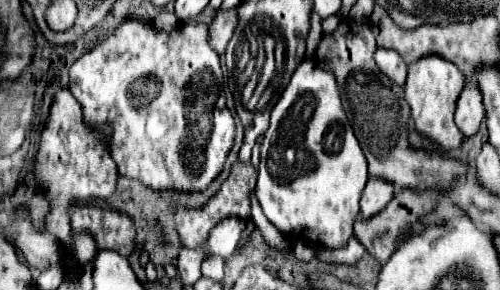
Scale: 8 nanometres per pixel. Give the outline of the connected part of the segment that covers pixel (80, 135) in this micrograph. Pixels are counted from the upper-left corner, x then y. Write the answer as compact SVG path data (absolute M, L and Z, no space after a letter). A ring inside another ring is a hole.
M59 89L51 105L47 127L41 133L35 173L37 181L47 189L47 197L51 203L51 215L47 215L45 229L53 233L61 243L65 243L69 251L79 253L81 265L93 259L97 247L93 237L87 233L79 233L79 239L71 239L69 203L73 203L75 197L111 197L115 193L117 165L104 143L111 132L112 128L107 123L98 127L87 125L81 117L81 105L77 103L77 99L67 89Z

